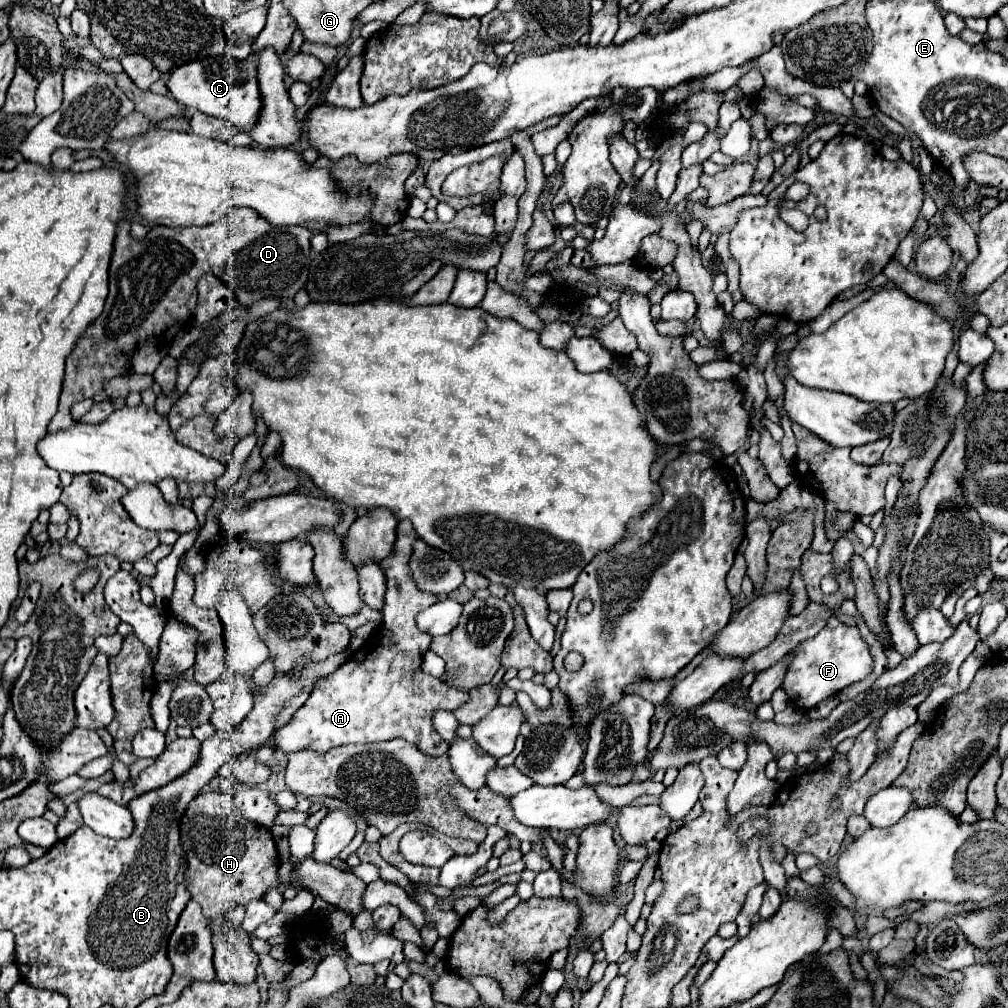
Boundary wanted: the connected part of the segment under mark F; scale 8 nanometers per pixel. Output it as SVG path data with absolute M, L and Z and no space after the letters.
M832 615L828 619L828 625L816 637L796 647L782 689L786 691L794 707L808 711L816 703L840 693L844 687L866 679L872 673L872 669L874 669L874 661L870 649L866 641L860 637L858 627L848 627Z

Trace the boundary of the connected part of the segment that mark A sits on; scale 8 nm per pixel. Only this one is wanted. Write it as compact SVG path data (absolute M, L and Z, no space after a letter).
M408 519L398 521L394 549L380 563L380 567L386 575L386 585L388 585L386 603L382 609L382 615L384 615L382 625L372 633L370 639L366 639L366 643L356 653L352 653L352 657L342 667L338 667L334 673L330 673L328 677L324 677L316 683L308 701L294 713L292 721L288 723L288 733L276 729L276 733L274 733L276 749L280 749L284 753L294 753L294 751L302 751L302 749L312 749L312 751L324 753L324 751L328 751L332 747L340 747L340 745L388 741L388 739L400 737L400 739L406 739L408 743L416 745L422 753L432 755L432 757L444 755L448 751L450 745L432 727L432 715L440 709L444 709L444 711L458 709L462 703L468 701L468 691L452 689L442 679L436 679L436 677L424 673L420 667L422 655L428 651L432 637L428 637L426 633L420 633L414 617L420 611L424 611L426 607L434 605L438 599L436 599L436 595L422 593L420 589L416 589L416 583L412 581L408 561L412 555L412 543L416 539L418 539L418 535L416 535L412 523Z

